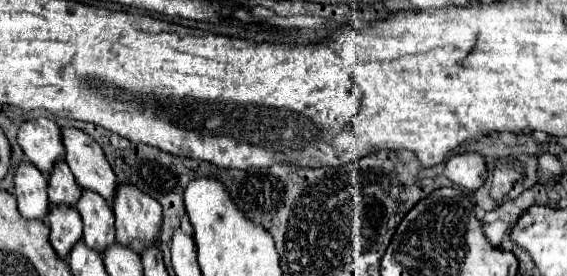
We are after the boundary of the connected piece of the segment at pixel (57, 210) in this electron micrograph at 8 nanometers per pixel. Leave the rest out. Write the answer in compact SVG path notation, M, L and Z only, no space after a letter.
M51 205L49 209L49 241L53 245L53 249L57 251L57 255L61 259L67 259L71 249L75 247L77 241L81 241L83 237L83 221L81 215L65 205Z

